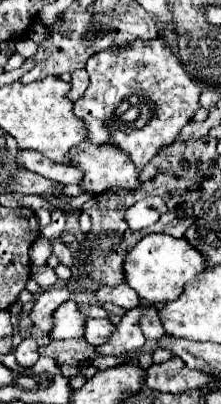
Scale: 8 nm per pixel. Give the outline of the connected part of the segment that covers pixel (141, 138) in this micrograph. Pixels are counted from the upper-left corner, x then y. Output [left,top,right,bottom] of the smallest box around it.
[74,37,200,171]

